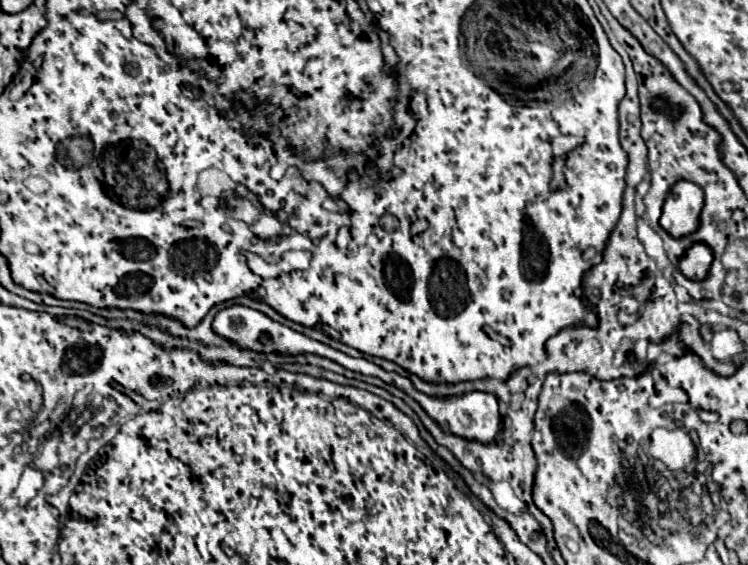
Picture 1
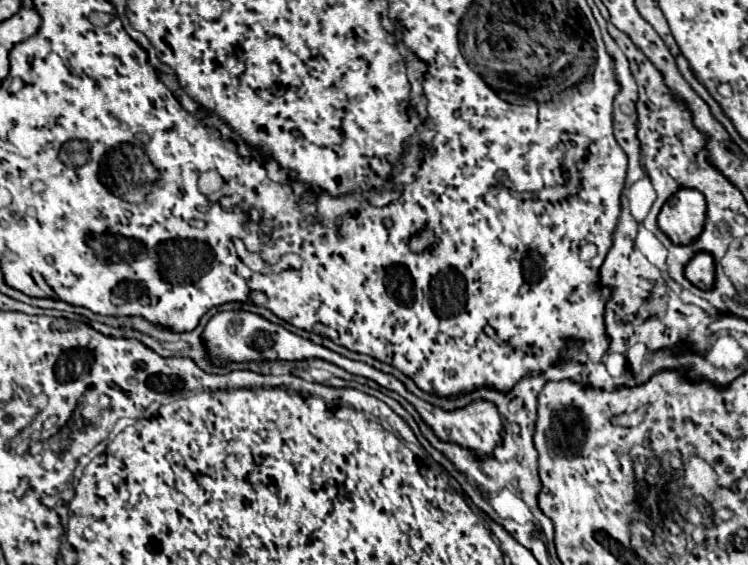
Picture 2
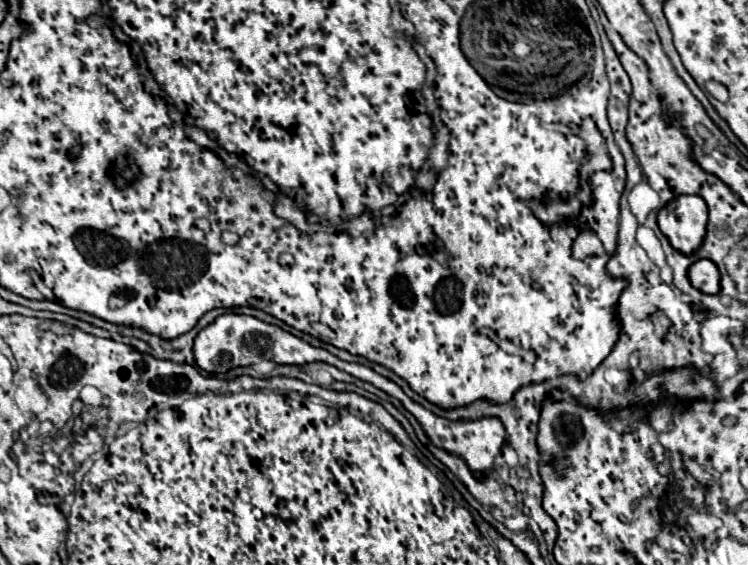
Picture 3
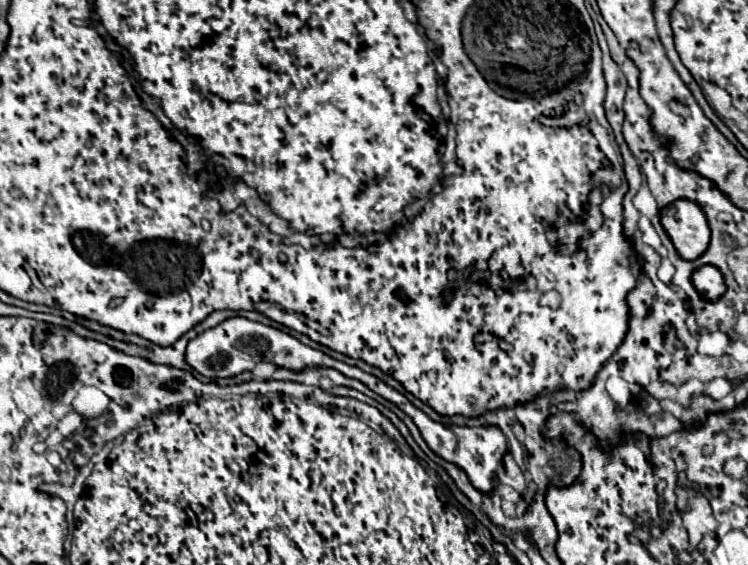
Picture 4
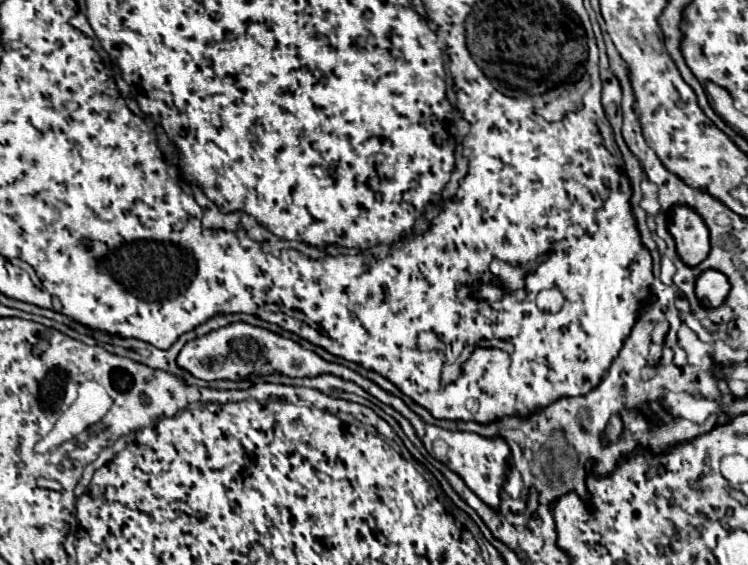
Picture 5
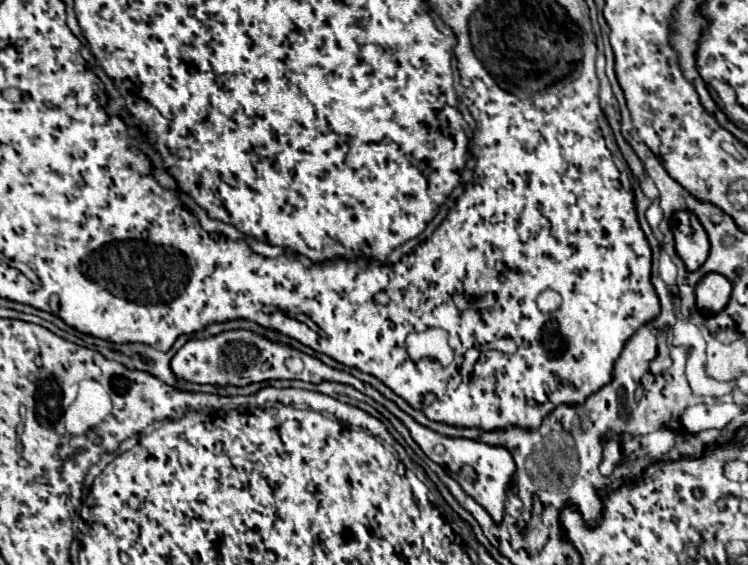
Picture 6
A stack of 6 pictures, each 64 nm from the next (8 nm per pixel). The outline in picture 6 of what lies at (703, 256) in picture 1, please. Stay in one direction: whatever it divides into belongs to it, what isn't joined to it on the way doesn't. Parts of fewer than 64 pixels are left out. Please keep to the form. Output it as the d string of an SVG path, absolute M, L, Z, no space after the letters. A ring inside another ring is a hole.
M710 272L696 284L696 302L702 314L716 314L720 312L732 292L732 284L728 282L726 276L720 276L716 272Z

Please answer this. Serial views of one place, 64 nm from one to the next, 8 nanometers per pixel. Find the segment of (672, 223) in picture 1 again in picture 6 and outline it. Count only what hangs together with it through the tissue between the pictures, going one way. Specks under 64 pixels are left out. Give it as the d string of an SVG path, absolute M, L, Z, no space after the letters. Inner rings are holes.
M676 212L676 226L672 228L676 252L690 272L698 270L708 258L708 234L692 212Z

